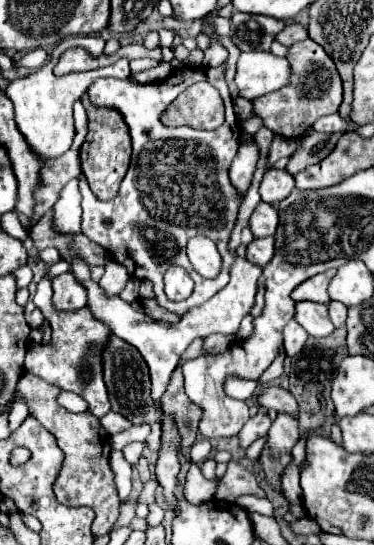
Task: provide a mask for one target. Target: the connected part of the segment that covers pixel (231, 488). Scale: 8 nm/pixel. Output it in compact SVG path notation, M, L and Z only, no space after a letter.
M230 461L226 475L218 481L216 499L234 503L234 499L238 495L244 495L244 493L264 497L264 491L260 489L254 473L248 473L248 469L242 467L238 461Z

